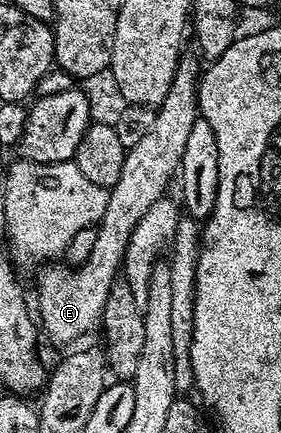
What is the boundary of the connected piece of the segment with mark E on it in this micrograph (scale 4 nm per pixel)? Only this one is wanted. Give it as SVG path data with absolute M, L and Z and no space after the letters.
M186 57L184 63L179 64L176 69L171 89L161 105L157 106L154 126L147 138L140 139L136 147L126 150L120 179L108 190L109 201L100 222L96 245L87 261L74 268L50 263L42 267L47 269L38 273L36 313L45 336L47 333L54 345L74 347L82 343L77 341L101 330L104 305L108 303L108 293L119 276L132 231L136 231L136 225L140 223L140 219L144 219L144 211L148 211L148 207L152 207L152 203L156 203L169 190L166 188L169 187L170 180L173 177L175 180L179 172L184 143L188 143L192 123L200 120L196 73L194 77L194 68L197 67L199 58L195 57Z

